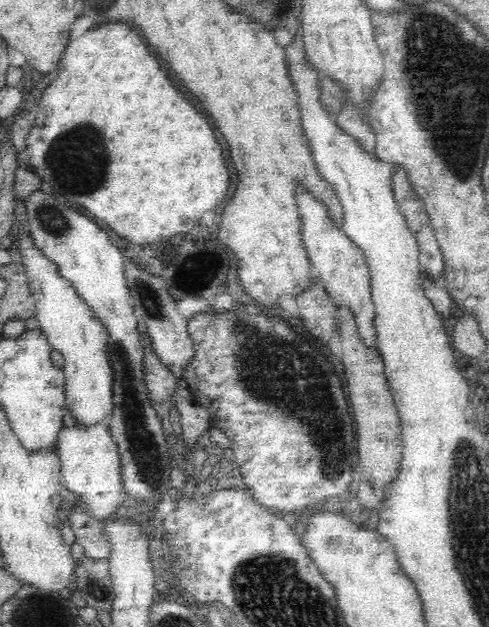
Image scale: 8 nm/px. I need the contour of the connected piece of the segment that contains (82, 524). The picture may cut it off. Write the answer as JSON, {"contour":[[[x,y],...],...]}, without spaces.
{"contour":[[[89,515],[72,517],[75,542],[85,551],[85,557],[94,561],[106,560],[111,554],[110,542],[106,539],[100,520]]]}

